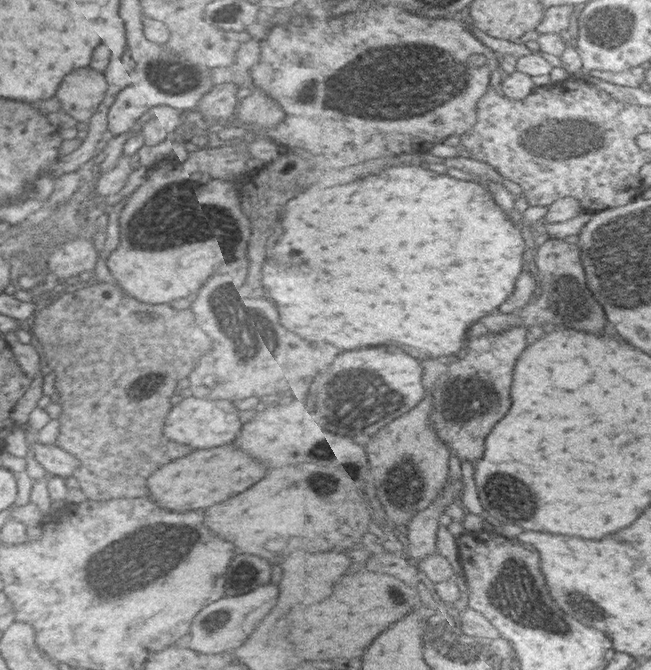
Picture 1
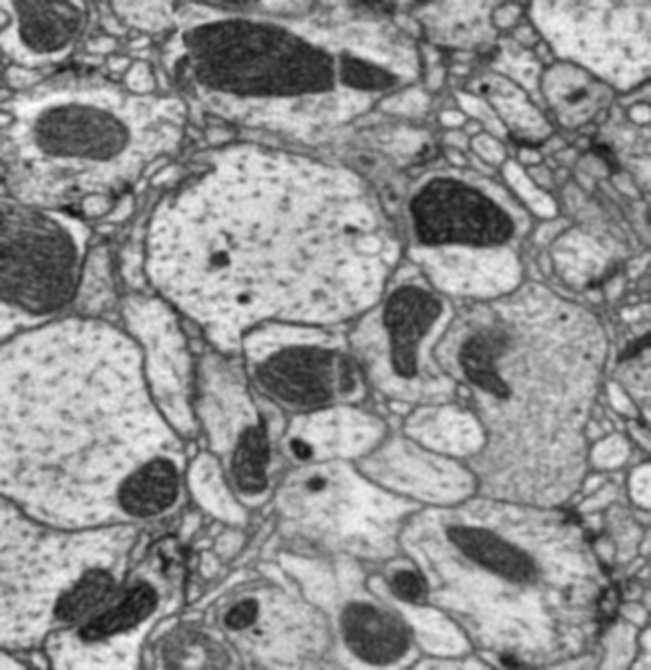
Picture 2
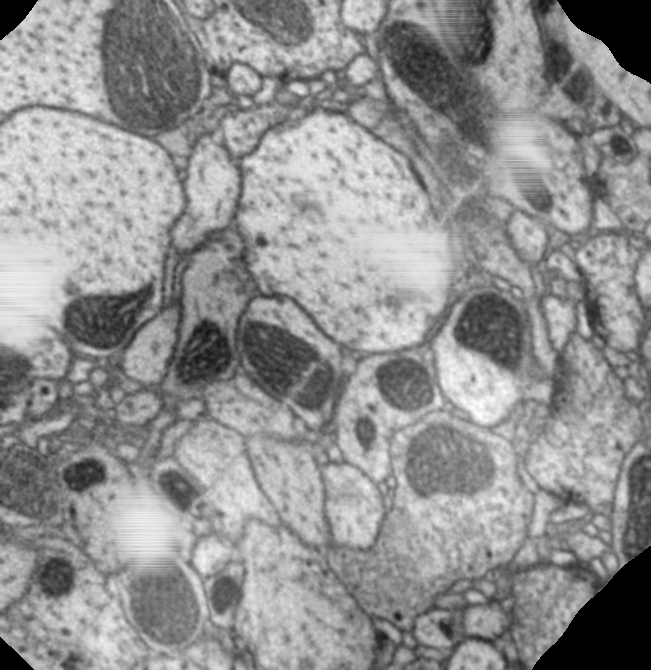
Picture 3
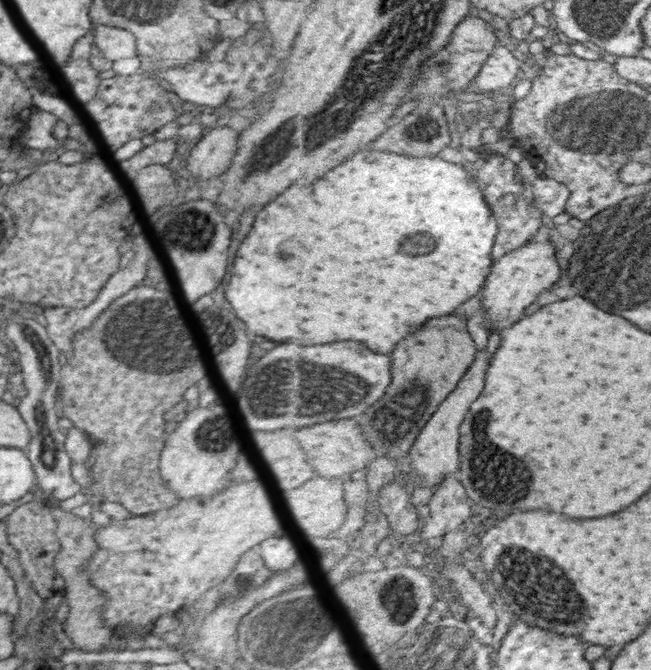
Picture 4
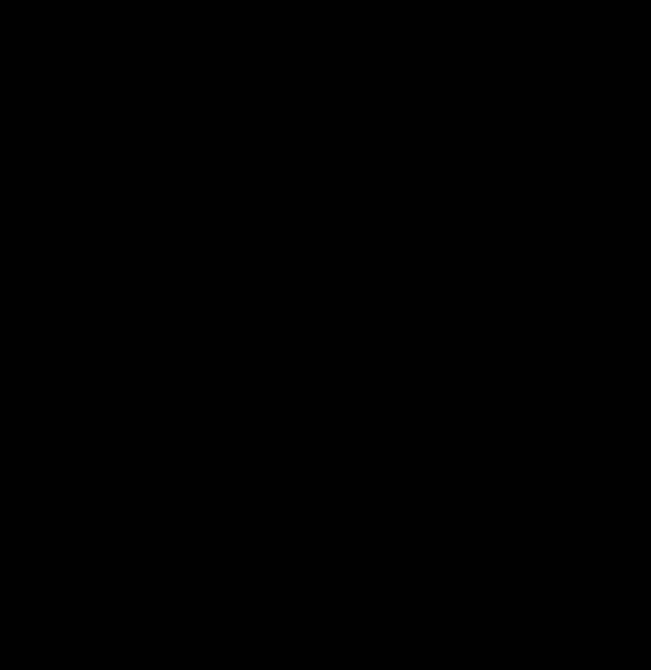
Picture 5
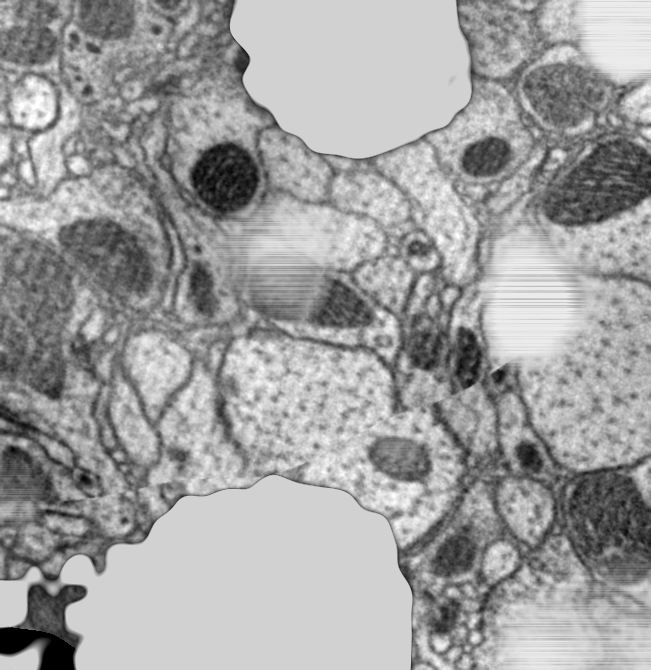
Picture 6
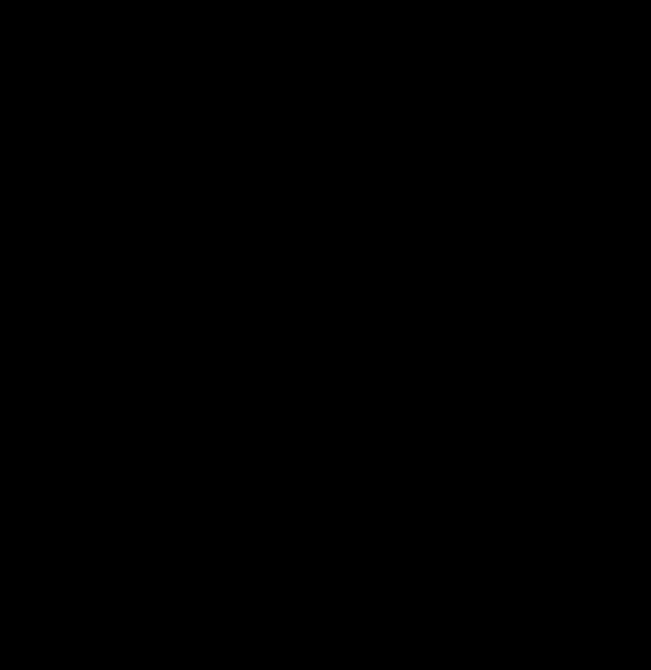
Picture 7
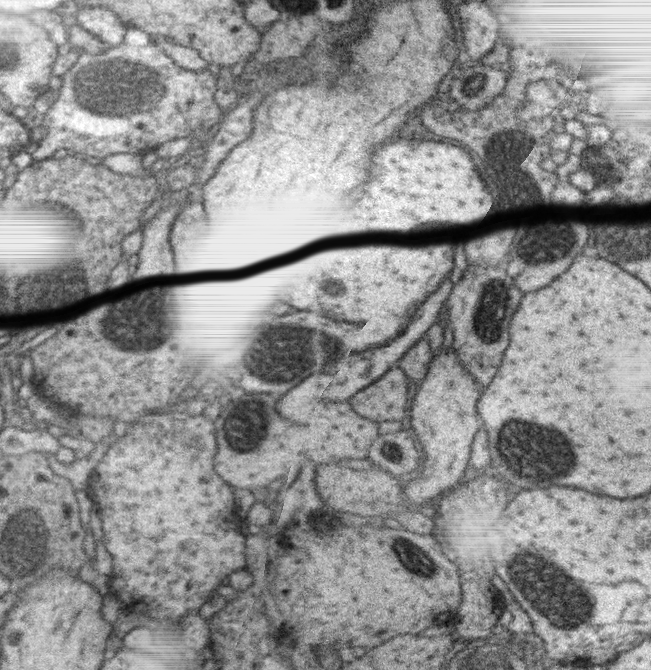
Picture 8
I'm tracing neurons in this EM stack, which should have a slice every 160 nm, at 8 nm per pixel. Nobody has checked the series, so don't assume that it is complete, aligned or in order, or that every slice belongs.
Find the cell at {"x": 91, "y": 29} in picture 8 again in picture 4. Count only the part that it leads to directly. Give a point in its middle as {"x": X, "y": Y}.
{"x": 115, "y": 44}

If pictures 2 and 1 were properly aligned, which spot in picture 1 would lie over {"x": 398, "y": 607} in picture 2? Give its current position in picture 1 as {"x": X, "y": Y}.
{"x": 242, "y": 604}

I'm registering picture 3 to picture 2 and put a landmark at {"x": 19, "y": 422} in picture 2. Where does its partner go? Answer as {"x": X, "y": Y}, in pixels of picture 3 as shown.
{"x": 42, "y": 190}

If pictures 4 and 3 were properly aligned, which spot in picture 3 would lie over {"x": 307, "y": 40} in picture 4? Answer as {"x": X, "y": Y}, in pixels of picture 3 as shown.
{"x": 529, "y": 113}

